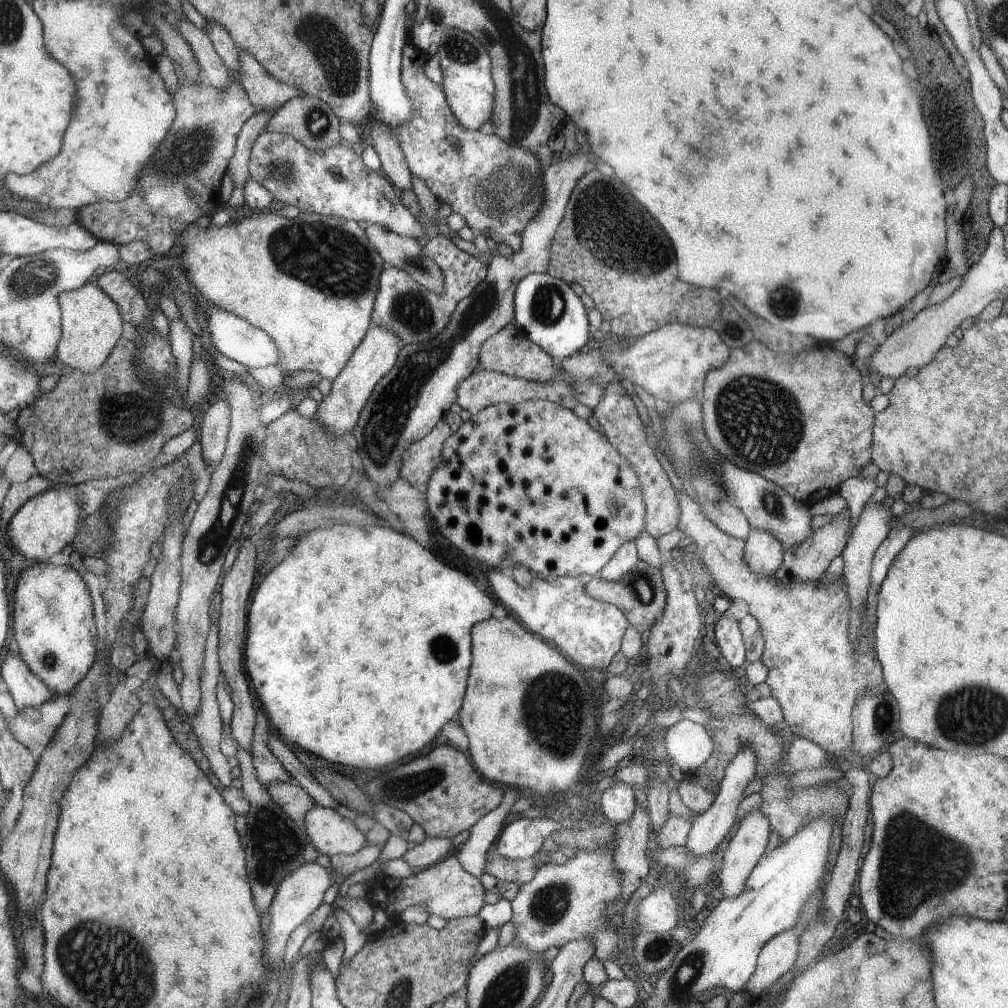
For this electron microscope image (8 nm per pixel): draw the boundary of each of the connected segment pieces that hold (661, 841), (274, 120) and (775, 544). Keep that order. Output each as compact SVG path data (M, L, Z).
M690 812L691 817L684 818L668 813L666 822L655 832L651 832L651 846L667 849L668 847L684 847L690 838L690 832L696 818Z
M305 95L291 98L285 102L268 120L263 133L275 132L299 140L310 151L325 151L341 143L342 137L338 131L339 118L332 107L321 98Z
M751 528L746 540L744 560L759 575L775 574L782 564L785 546L778 537L759 528Z

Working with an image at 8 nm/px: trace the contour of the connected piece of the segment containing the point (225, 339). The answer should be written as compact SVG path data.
M206 303L206 318L208 321L208 332L210 332L213 348L243 364L246 368L260 368L269 364L278 364L282 359L278 345L268 336L267 332L252 326L236 313L228 312L216 303Z

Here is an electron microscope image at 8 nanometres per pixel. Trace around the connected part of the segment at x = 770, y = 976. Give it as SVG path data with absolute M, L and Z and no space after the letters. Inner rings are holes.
M794 929L774 935L760 951L758 964L751 976L747 990L755 999L772 986L780 976L794 968L799 956L799 937Z

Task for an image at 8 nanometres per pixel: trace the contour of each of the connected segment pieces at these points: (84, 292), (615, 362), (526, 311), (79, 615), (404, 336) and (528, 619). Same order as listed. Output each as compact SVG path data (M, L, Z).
M87 282L82 288L60 295L63 306L64 336L58 360L74 369L95 373L107 363L118 343L124 338L124 315L119 304L98 284Z
M682 323L665 324L641 336L631 345L628 349L617 349L612 344L606 344L606 348L600 349L617 380L620 376L630 380L633 385L642 386L658 403L679 403L699 398L709 370L722 367L731 353L731 348L724 344L714 326L693 327Z
M547 272L527 274L515 290L515 325L555 361L571 357L588 342L588 312L568 282Z
M52 562L37 563L28 568L14 592L15 620L14 632L19 646L19 654L30 668L43 678L58 696L66 696L79 686L98 662L98 622L96 606L90 594L88 581L83 572L69 563L57 566Z
M437 235L422 248L425 255L431 256L436 261L445 276L443 293L437 295L430 292L406 271L389 266L384 269L381 276L379 294L372 309L373 326L380 325L391 329L399 336L402 344L406 345L432 341L450 323L459 302L471 295L483 279L487 278L486 264L458 250L447 236Z
M488 567L487 573L493 592L501 602L520 618L530 632L553 643L570 662L588 670L606 669L614 655L621 650L622 639L630 621L616 605L588 595L586 578L558 577L552 581L536 575L530 586L524 587L516 582L510 571Z

